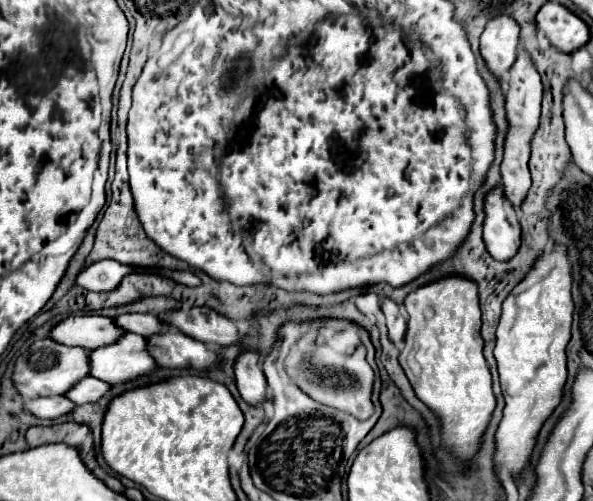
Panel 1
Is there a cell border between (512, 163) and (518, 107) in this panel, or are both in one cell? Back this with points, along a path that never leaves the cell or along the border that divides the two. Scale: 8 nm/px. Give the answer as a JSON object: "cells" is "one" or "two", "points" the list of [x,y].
{"cells":"one","points":[[520,135]]}

